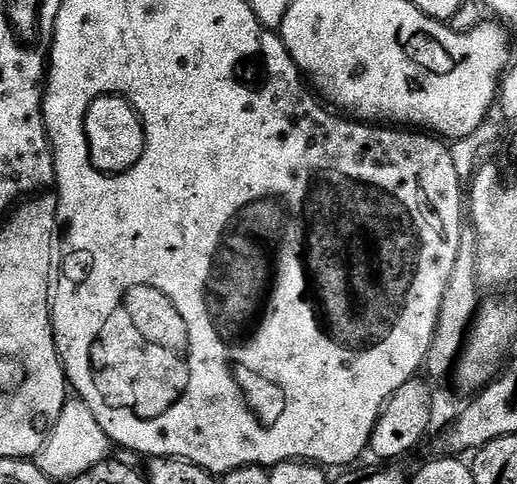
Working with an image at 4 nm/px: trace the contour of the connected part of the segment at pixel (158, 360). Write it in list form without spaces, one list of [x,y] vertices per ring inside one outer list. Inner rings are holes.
[[[165,306],[166,308],[146,308],[142,312],[142,340],[126,340],[123,344],[90,344],[90,380],[94,380],[94,392],[98,392],[98,400],[110,408],[110,412],[126,412],[126,416],[134,416],[138,424],[154,424],[154,420],[166,420],[178,404],[182,404],[182,395],[190,392],[190,380],[194,380],[194,336],[174,336],[170,340],[170,332],[179,328],[185,333],[190,329],[190,320],[182,316],[182,308]],[[134,351],[134,356],[129,352]],[[170,352],[174,352],[174,360],[178,368],[170,368]]]

